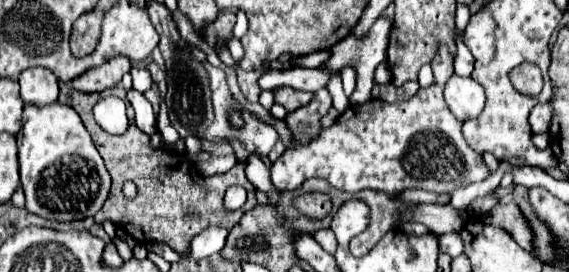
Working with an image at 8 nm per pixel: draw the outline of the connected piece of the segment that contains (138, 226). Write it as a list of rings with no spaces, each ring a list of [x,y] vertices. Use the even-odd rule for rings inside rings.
[[[119,95],[127,103],[127,117],[129,127],[123,135],[111,135],[103,131],[101,127],[87,125],[85,129],[91,133],[93,143],[97,145],[97,151],[101,153],[107,171],[113,177],[111,193],[105,201],[105,205],[95,215],[97,223],[103,223],[105,219],[111,219],[119,229],[127,231],[137,243],[147,245],[153,241],[167,243],[171,249],[185,253],[189,247],[189,241],[195,233],[203,231],[209,225],[219,225],[225,229],[231,229],[245,211],[253,209],[257,205],[255,199],[255,187],[249,183],[245,175],[245,161],[239,161],[231,171],[215,177],[205,177],[199,173],[193,161],[187,159],[183,153],[173,153],[167,149],[153,149],[151,137],[135,127],[135,111],[131,103],[125,99],[125,95]],[[125,181],[133,181],[139,189],[139,195],[133,201],[127,201],[121,193],[121,185]],[[229,185],[243,185],[247,189],[247,203],[245,207],[237,211],[225,211],[223,209],[223,193]]]

